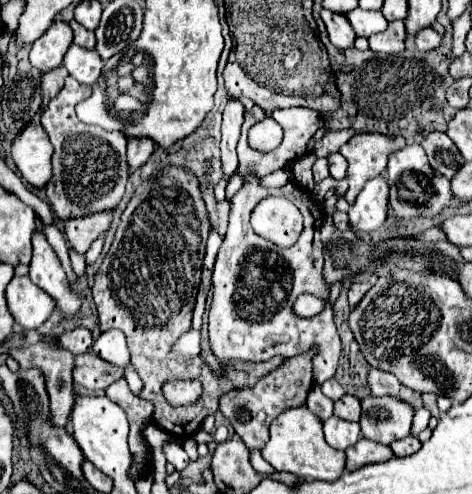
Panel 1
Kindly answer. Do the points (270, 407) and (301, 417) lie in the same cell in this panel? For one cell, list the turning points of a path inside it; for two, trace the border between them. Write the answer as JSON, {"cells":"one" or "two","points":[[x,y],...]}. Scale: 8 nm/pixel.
{"cells":"two","points":[[261,451],[269,440],[269,427],[272,420],[275,420],[284,410],[305,405]]}

